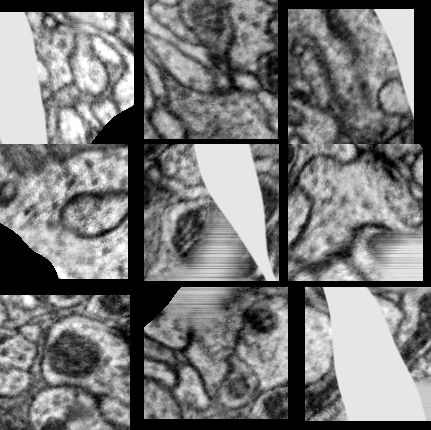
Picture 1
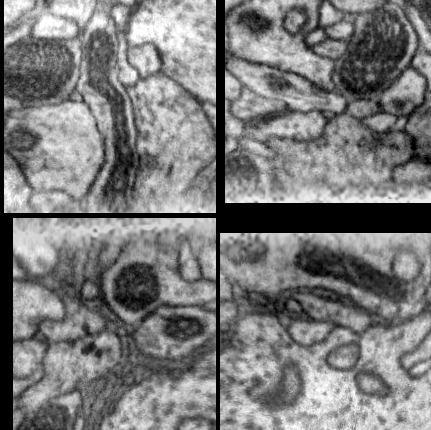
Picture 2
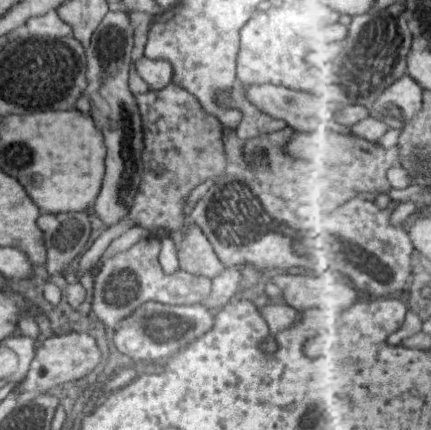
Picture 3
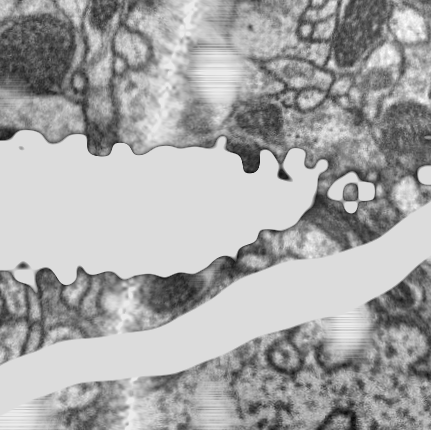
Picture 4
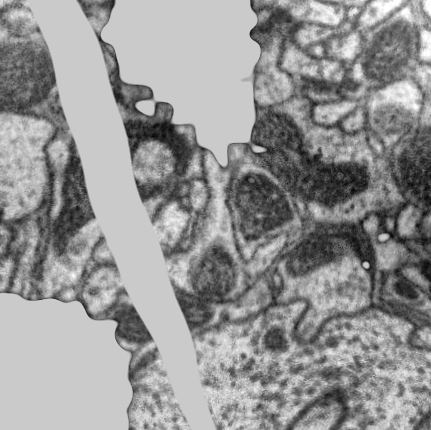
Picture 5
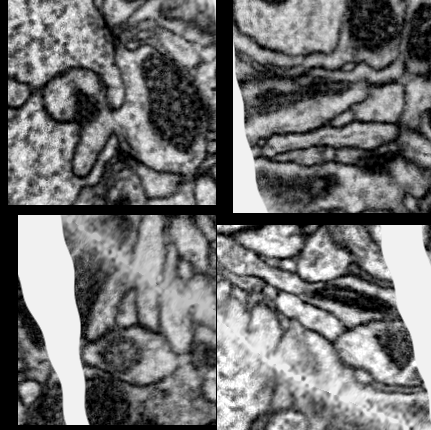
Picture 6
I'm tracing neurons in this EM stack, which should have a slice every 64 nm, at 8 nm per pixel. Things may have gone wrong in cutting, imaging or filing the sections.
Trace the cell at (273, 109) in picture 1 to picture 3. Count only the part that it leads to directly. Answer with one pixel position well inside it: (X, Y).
(350, 114)

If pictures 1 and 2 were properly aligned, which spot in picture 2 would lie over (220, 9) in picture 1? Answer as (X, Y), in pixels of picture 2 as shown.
(270, 68)

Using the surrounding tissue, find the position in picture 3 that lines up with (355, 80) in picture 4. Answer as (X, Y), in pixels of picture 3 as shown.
(363, 111)

